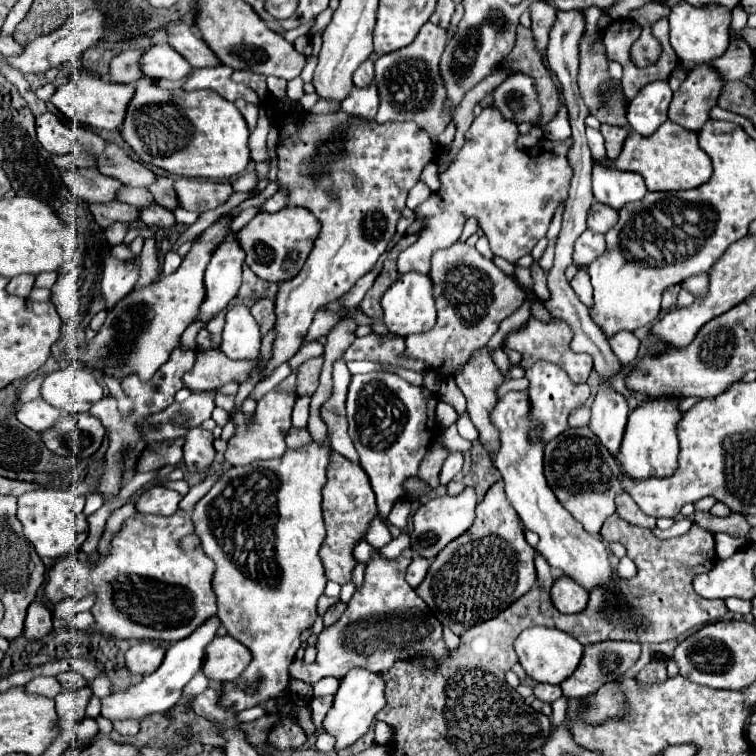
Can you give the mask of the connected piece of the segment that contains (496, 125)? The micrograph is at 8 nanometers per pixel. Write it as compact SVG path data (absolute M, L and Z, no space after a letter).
M483 108L465 132L463 150L455 156L447 174L439 176L443 188L433 192L427 202L415 208L417 216L425 216L427 222L419 232L419 240L399 254L399 276L407 272L429 276L433 250L443 250L457 242L463 230L463 216L475 218L489 238L493 254L509 260L511 264L521 256L531 254L533 246L545 238L555 210L565 204L569 194L569 182L573 178L569 150L573 146L573 138L541 138L529 150L519 150L515 140L517 124L501 118L497 108Z

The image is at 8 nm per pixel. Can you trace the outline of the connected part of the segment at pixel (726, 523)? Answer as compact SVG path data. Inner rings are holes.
M695 512L695 520L701 528L709 532L725 532L739 538L745 538L749 534L749 524L741 514L729 514L727 518L713 518L709 512Z

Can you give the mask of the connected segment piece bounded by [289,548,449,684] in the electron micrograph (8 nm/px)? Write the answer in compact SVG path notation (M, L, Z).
M411 548L403 550L393 560L375 550L373 558L367 562L363 586L353 594L347 610L335 624L323 628L317 636L315 662L293 662L289 670L291 676L305 684L315 684L327 676L337 680L345 678L345 674L357 666L383 674L393 666L393 662L397 662L397 658L413 658L413 654L425 654L425 666L437 666L437 660L445 662L445 658L449 658L449 648L443 640L441 624L433 614L429 614L427 604L417 596L417 592L405 582L411 560Z

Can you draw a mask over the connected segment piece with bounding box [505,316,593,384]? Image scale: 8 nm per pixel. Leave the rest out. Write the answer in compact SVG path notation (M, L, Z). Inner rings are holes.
M531 316L527 320L525 330L511 332L509 338L505 340L505 344L507 344L507 348L513 348L513 350L517 350L523 356L523 360L519 364L523 370L533 366L537 360L547 360L547 362L553 362L553 364L561 366L569 374L573 384L583 384L589 378L589 372L593 370L593 362L591 362L591 356L587 356L587 354L575 354L569 348L571 340L573 340L573 328L569 324L565 324L563 320L551 318L549 322L541 322L541 320Z

